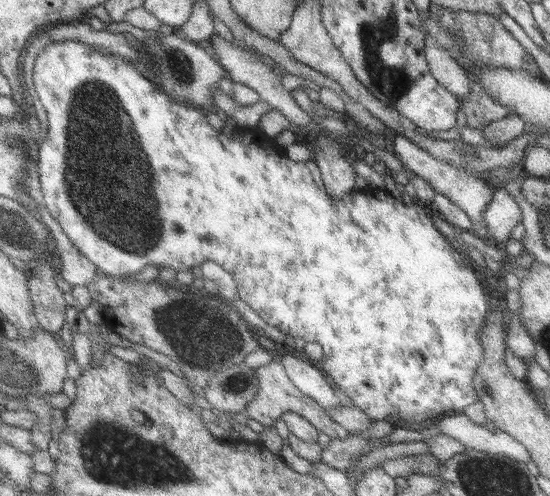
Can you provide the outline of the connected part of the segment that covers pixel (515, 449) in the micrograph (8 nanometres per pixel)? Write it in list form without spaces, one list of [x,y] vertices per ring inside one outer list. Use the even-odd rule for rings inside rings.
[[[460,412],[444,415],[426,426],[436,427],[440,435],[458,441],[468,450],[500,454],[516,462],[530,463],[528,451],[518,441],[502,431],[489,431],[485,425],[476,425]]]

